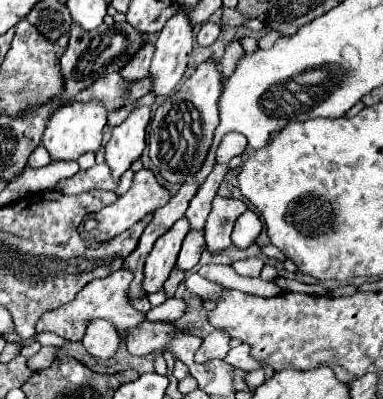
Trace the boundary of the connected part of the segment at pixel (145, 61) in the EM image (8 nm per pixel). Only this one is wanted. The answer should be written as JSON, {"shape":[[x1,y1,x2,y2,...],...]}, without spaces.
{"shape":[[145,40,145,48,141,48,141,52,137,52,137,56,133,56,133,60,129,60,125,68,121,68,121,76,129,82,145,78,149,72,153,52,155,52,155,44,151,40]]}

